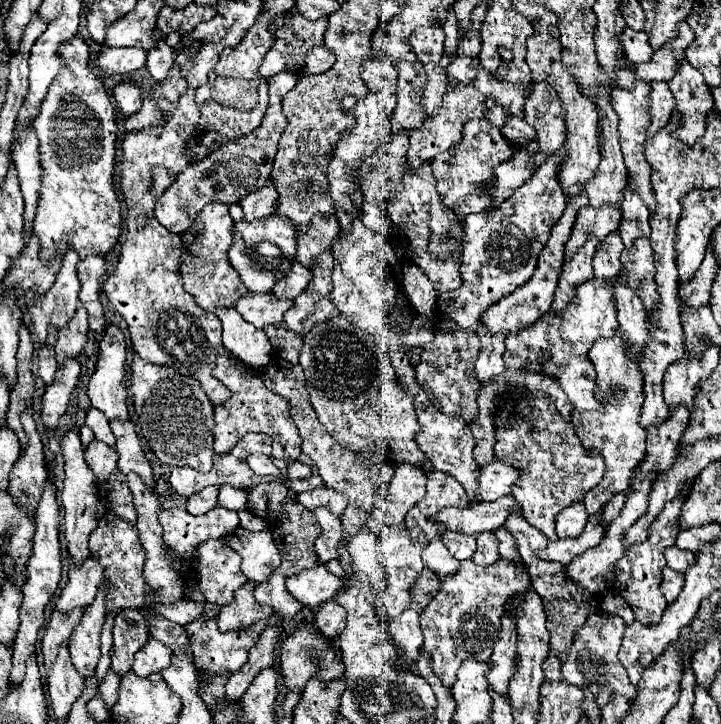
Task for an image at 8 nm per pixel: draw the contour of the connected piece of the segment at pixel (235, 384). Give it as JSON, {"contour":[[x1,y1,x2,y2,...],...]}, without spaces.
{"contour":[[220,346,218,348,218,358,216,358,216,368,212,370,212,376,216,376,216,380,220,380,232,394,230,400,226,400,220,406,214,406,214,422,216,422,216,426,214,426,214,452,218,452,218,454,230,452,234,448,234,444,244,434,259,431,259,433,273,436,275,441,281,437,281,448,273,449,274,457,297,460,301,454,302,439,298,436,296,424,290,418,288,402,282,396,272,394,264,386,260,376,256,372,252,372,254,368,250,368,248,364,240,364,242,360,236,358,236,356,230,358,230,354,232,352,228,352,224,346]]}

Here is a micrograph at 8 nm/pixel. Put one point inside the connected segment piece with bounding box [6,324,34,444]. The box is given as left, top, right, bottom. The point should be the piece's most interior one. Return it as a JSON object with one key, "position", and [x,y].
{"position":[22,392]}

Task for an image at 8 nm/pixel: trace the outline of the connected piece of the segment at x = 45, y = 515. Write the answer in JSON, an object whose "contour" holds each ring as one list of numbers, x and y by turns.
{"contour":[[48,478,44,482,44,490,42,490,42,498,38,502,36,508,36,536,34,536,34,552,30,556,28,562,28,580,22,588,24,592,24,602,20,606,20,628,18,634,14,638,14,656,12,656,12,674,10,674,10,682,18,684,20,678,24,678,26,666,24,660,34,652,34,644,38,638,38,630,44,624,44,608,50,600,50,596,56,592,60,578,62,578,62,546,60,546,60,514,58,514,58,504,56,504,56,486,52,482,52,478]]}

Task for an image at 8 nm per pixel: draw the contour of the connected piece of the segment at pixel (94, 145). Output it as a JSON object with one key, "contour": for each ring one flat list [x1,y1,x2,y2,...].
{"contour":[[80,36,66,40,58,52,64,60,64,66,60,74,54,78,54,82,50,84,48,94,40,106,40,114,32,124,40,140,40,164,42,164,40,200,38,200,38,212,36,212,32,230,38,234,42,242,40,254,44,262,50,262,56,258,56,244,60,240,68,240,68,244,76,248,80,258,86,258,88,254,102,256,110,252,110,248,114,248,122,232,120,204,112,188,114,166,110,164,116,158,116,130,118,130,116,118,114,118,114,106,102,86,102,80,94,74,94,68,90,66,90,48]]}

